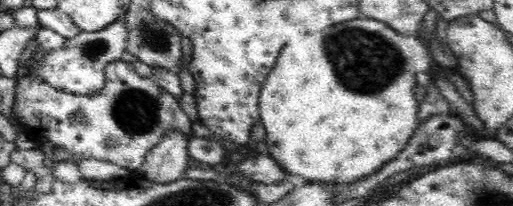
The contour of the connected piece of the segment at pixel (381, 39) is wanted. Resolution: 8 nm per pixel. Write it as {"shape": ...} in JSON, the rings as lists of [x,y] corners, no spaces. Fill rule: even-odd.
{"shape":[[[359,16],[352,20],[333,24],[330,28],[324,28],[316,34],[310,34],[310,36],[302,38],[294,46],[286,44],[280,51],[275,67],[266,77],[259,96],[259,113],[264,129],[266,129],[266,140],[263,145],[266,146],[268,155],[284,167],[287,174],[301,176],[307,182],[322,182],[323,184],[334,184],[336,186],[348,185],[376,174],[382,165],[392,162],[404,150],[410,142],[410,138],[414,136],[414,132],[419,128],[418,112],[420,111],[420,103],[414,95],[417,86],[416,74],[418,72],[428,72],[431,75],[435,72],[435,74],[440,73],[445,77],[442,66],[435,62],[434,53],[427,52],[422,38],[398,34],[386,23],[368,17]]]}

